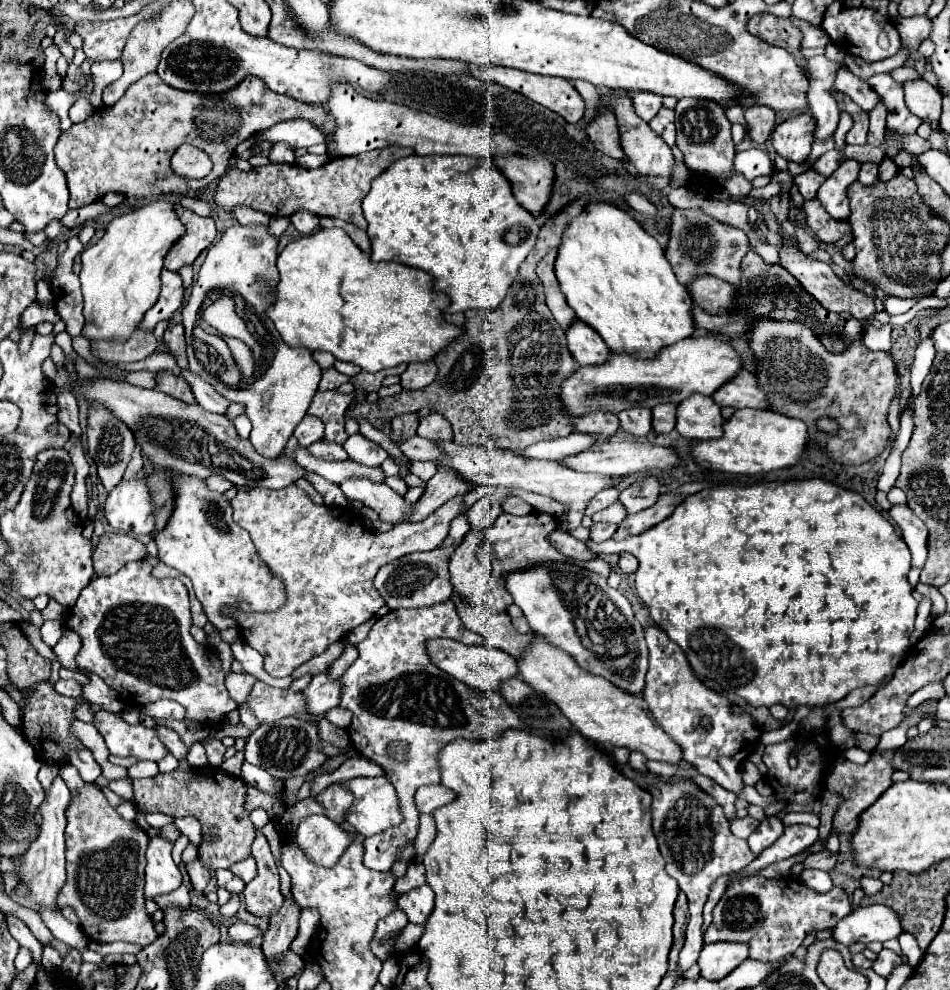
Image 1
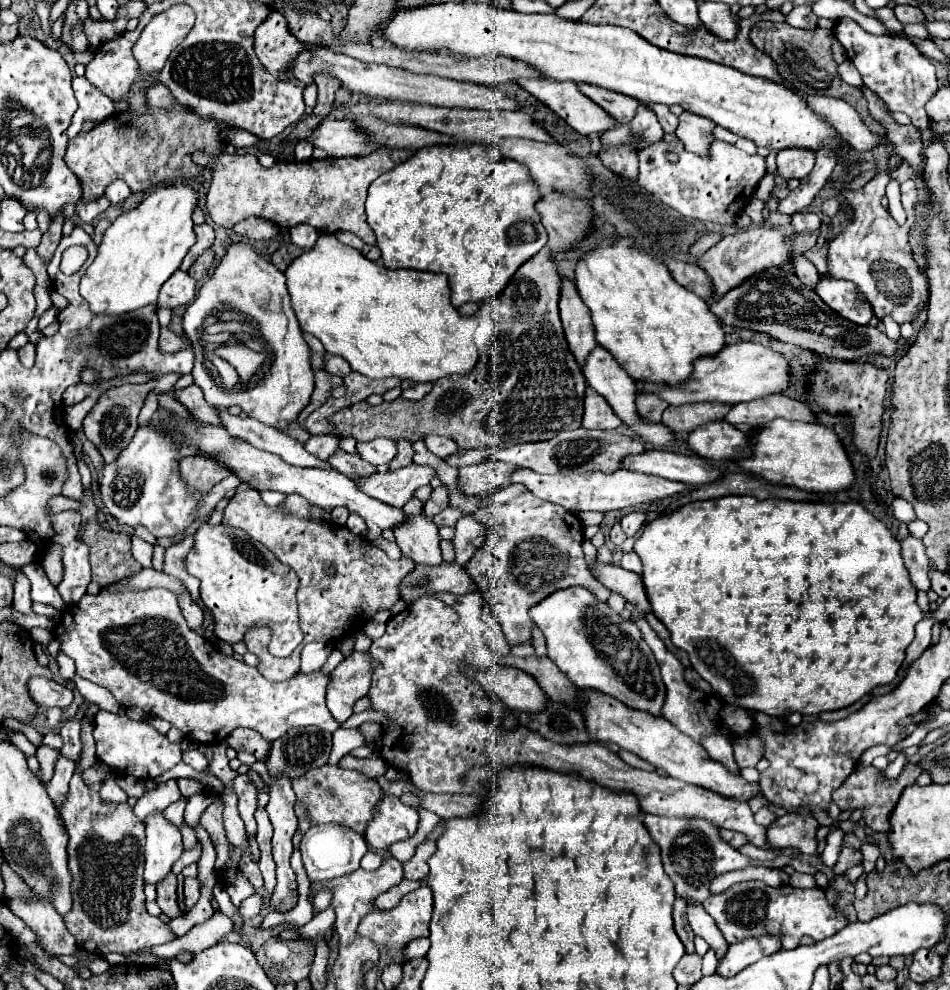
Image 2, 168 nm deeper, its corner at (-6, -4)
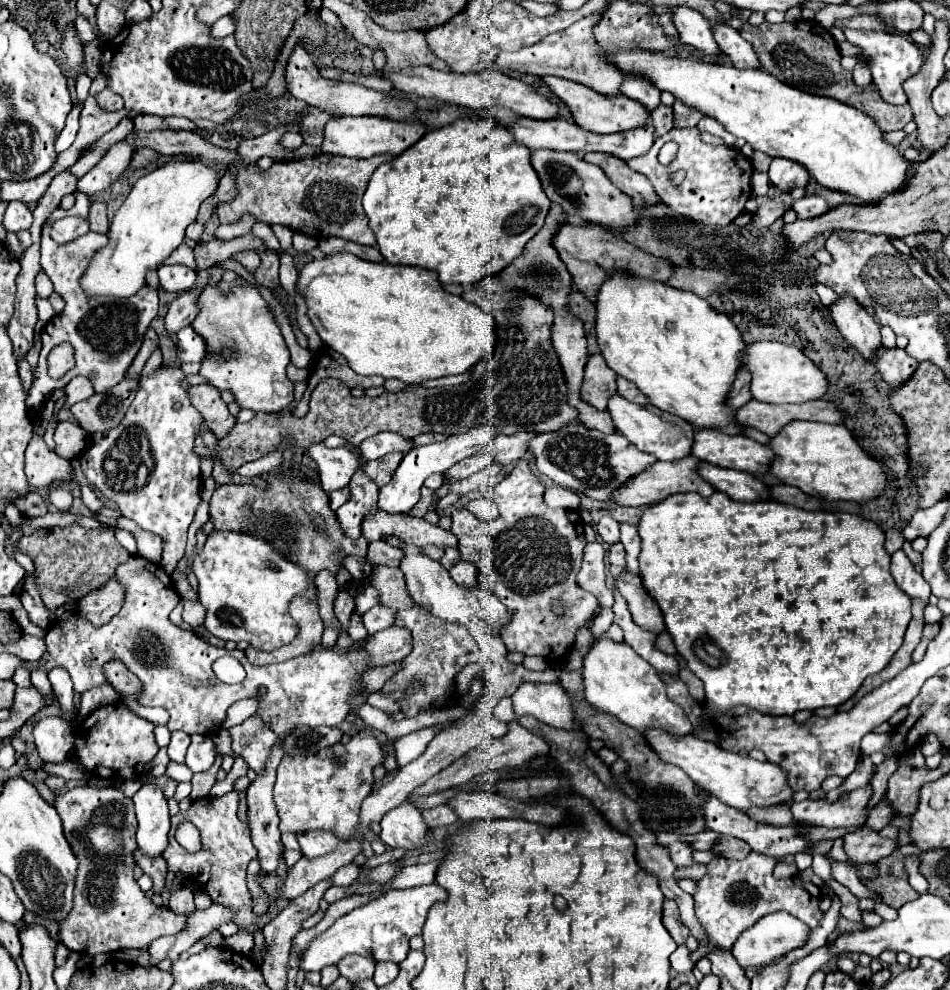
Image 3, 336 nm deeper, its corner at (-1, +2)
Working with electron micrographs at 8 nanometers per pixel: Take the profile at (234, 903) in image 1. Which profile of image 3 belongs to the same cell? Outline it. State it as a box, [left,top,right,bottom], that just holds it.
[164,790,270,928]

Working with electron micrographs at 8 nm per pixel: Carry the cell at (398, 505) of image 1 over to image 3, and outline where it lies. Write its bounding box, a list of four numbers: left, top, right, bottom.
[400,546,508,634]

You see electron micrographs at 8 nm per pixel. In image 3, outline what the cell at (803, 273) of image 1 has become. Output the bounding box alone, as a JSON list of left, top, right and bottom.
[828,294,882,360]

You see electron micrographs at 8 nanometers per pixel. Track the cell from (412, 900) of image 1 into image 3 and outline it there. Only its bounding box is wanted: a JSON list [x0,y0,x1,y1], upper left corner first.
[300,884,446,972]

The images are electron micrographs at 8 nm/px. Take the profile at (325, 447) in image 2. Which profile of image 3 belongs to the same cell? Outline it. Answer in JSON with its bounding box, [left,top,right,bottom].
[306,442,360,492]

